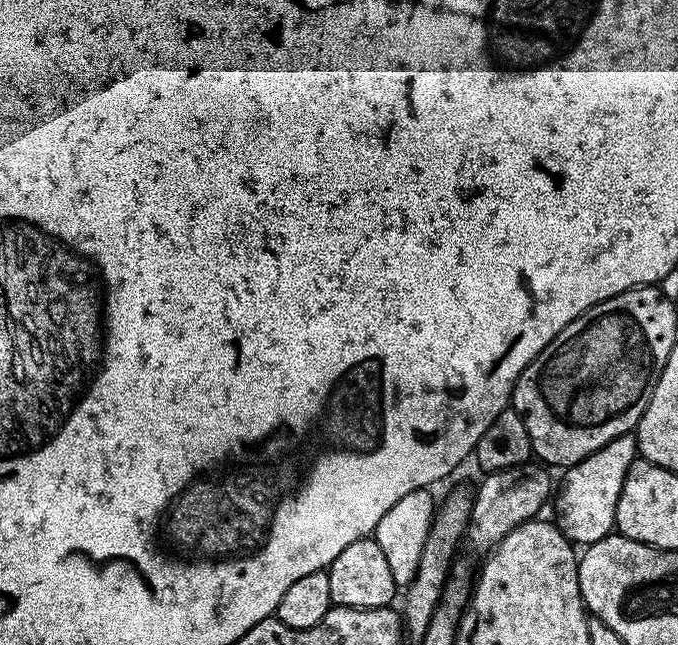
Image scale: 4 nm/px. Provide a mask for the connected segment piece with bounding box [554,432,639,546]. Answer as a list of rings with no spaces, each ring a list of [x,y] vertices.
[[[635,433],[619,435],[618,438],[612,439],[595,451],[594,454],[588,455],[576,464],[569,465],[565,472],[562,482],[557,485],[554,496],[554,504],[556,500],[556,524],[560,532],[573,544],[578,546],[587,546],[602,538],[611,535],[615,529],[616,510],[618,498],[621,496],[622,484],[625,482],[626,474],[629,472],[630,466],[638,458],[639,448]]]

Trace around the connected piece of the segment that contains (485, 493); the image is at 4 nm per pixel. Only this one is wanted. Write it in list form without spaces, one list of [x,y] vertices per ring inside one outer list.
[[[529,462],[487,473],[483,477],[484,481],[474,488],[472,516],[468,519],[466,533],[467,543],[472,543],[476,548],[491,550],[518,525],[537,519],[543,513],[540,511],[544,503],[547,500],[549,503],[554,492],[554,480],[552,482],[552,476],[547,471],[551,472],[543,463]]]

